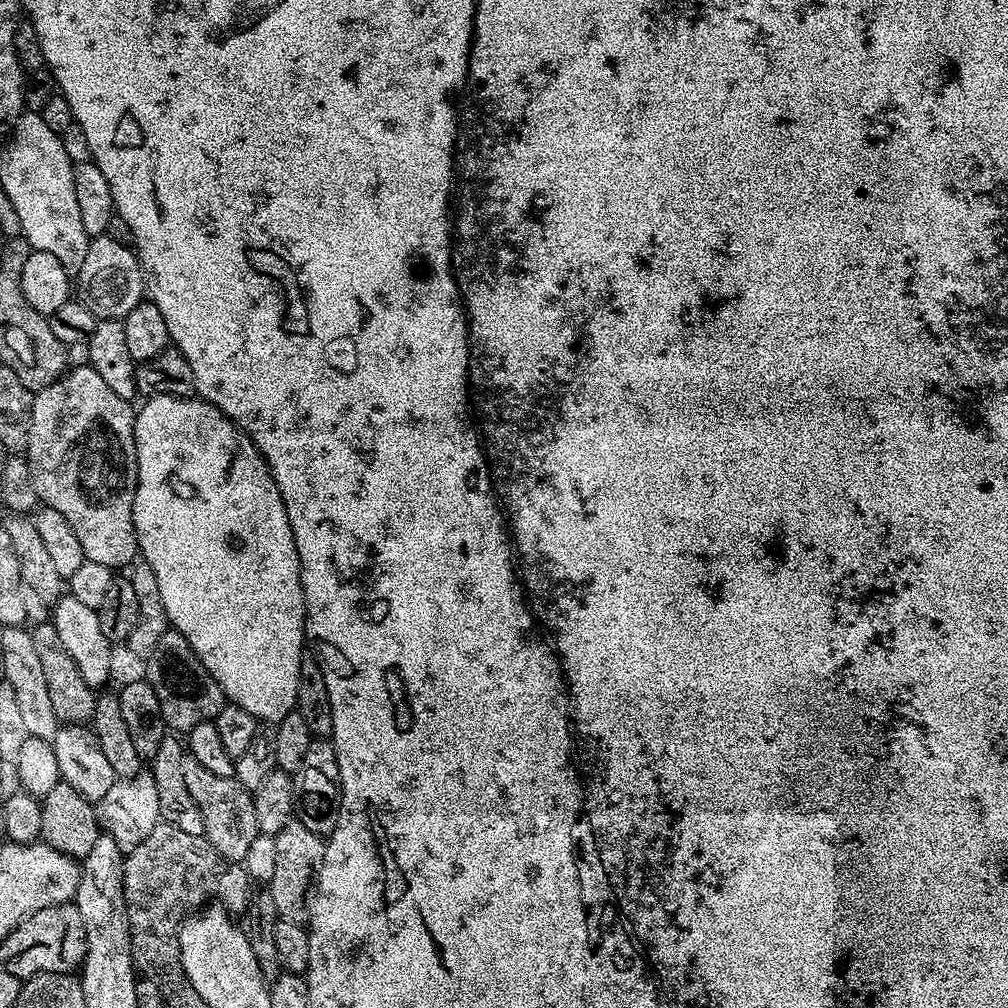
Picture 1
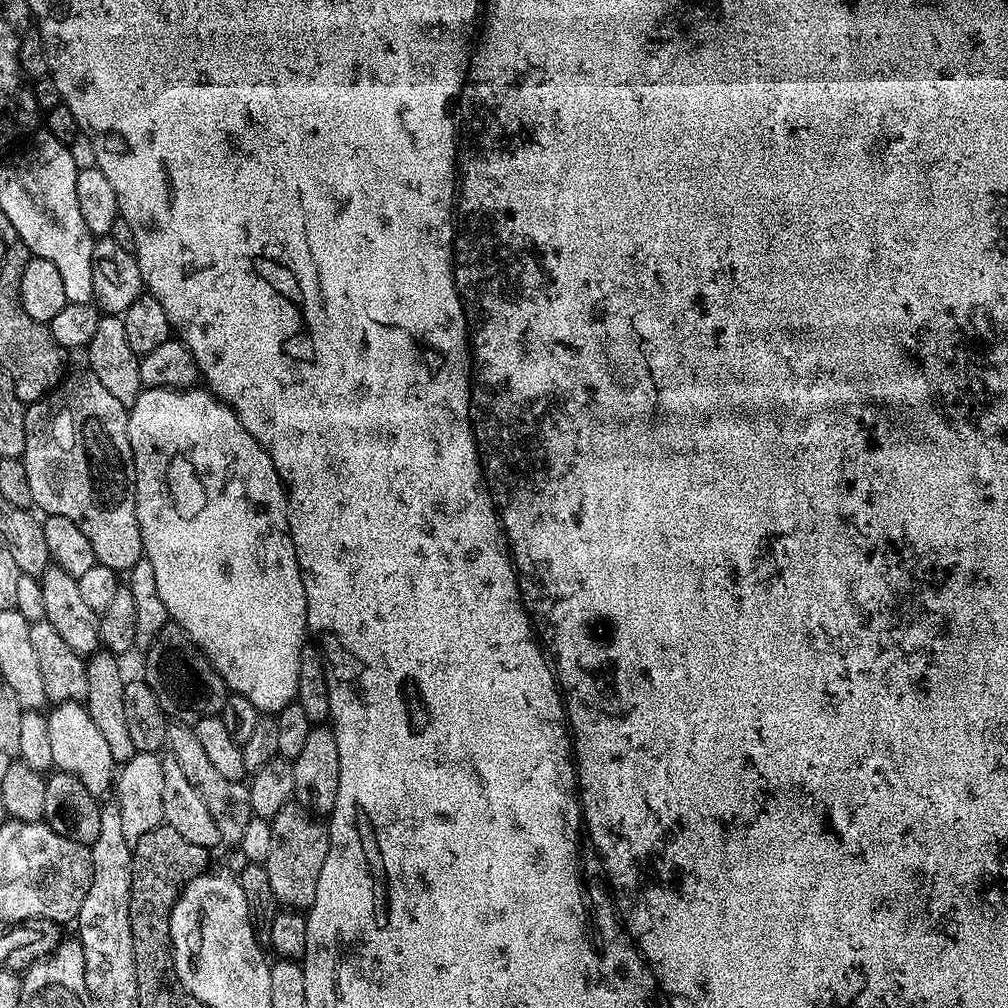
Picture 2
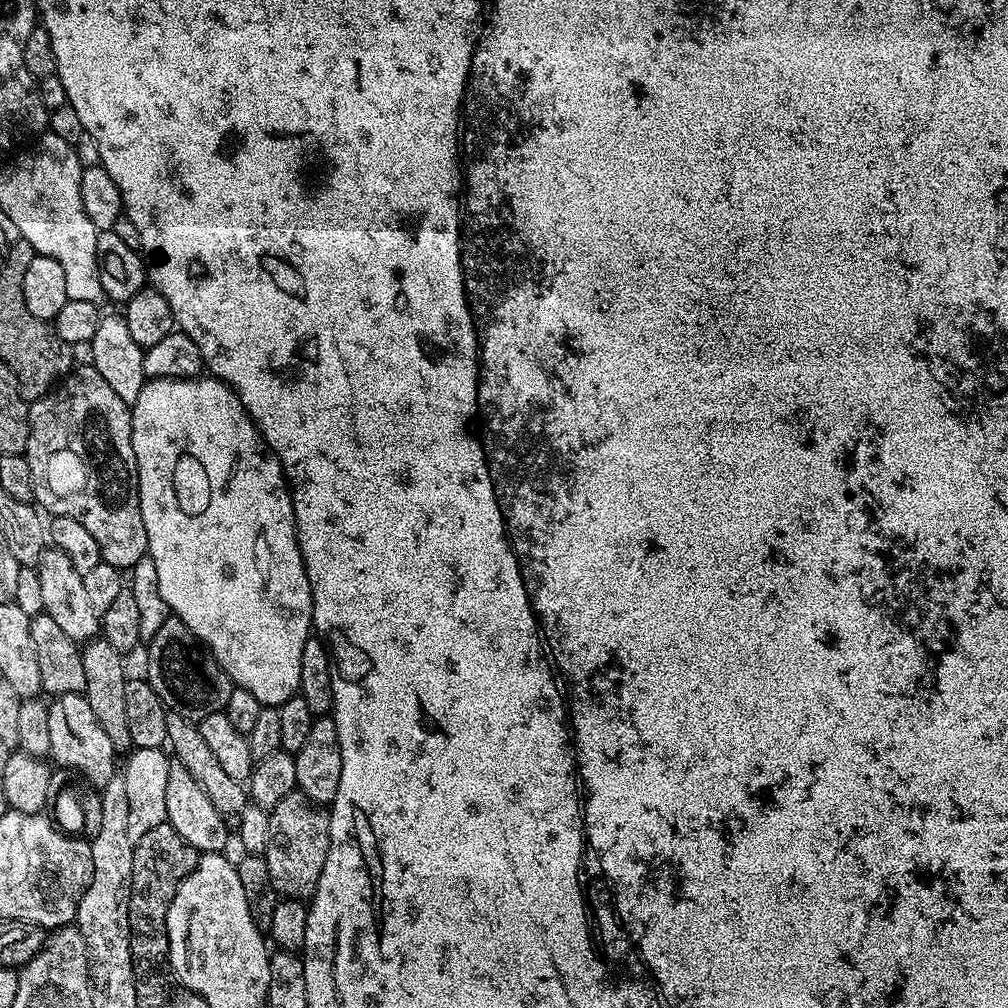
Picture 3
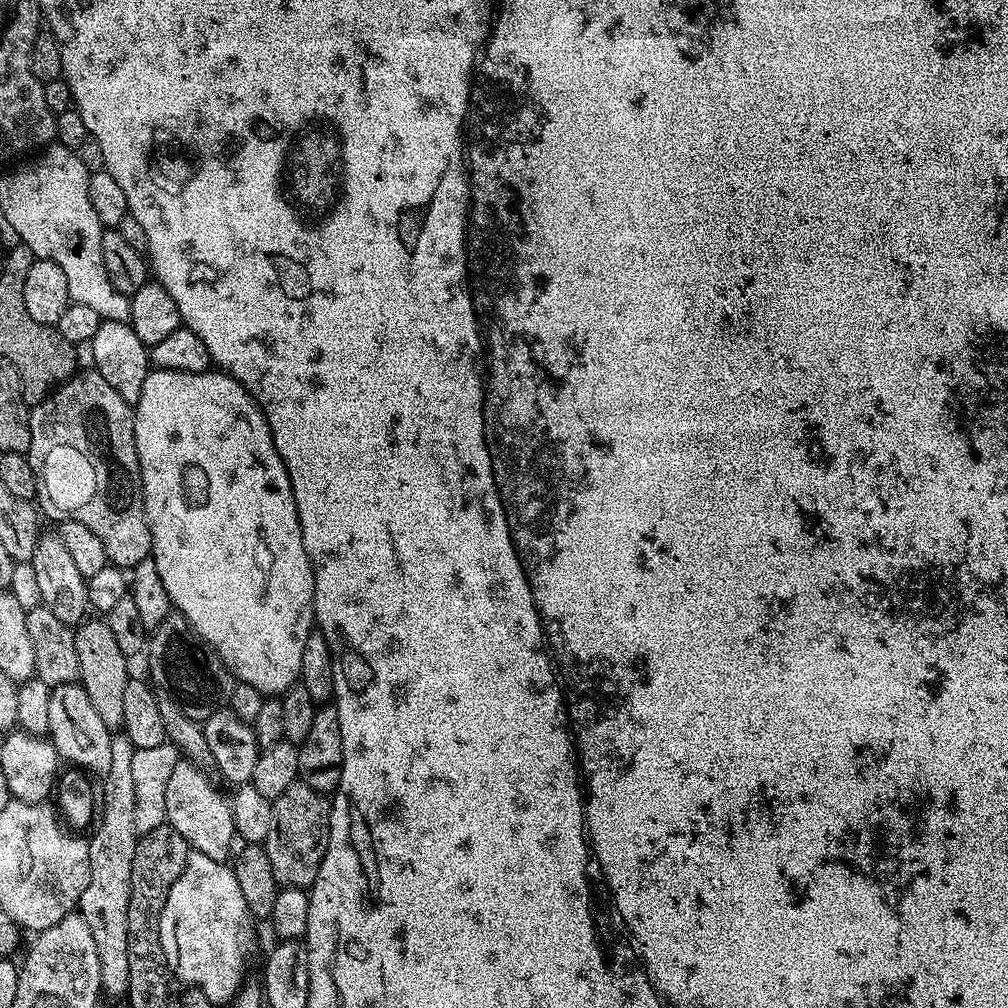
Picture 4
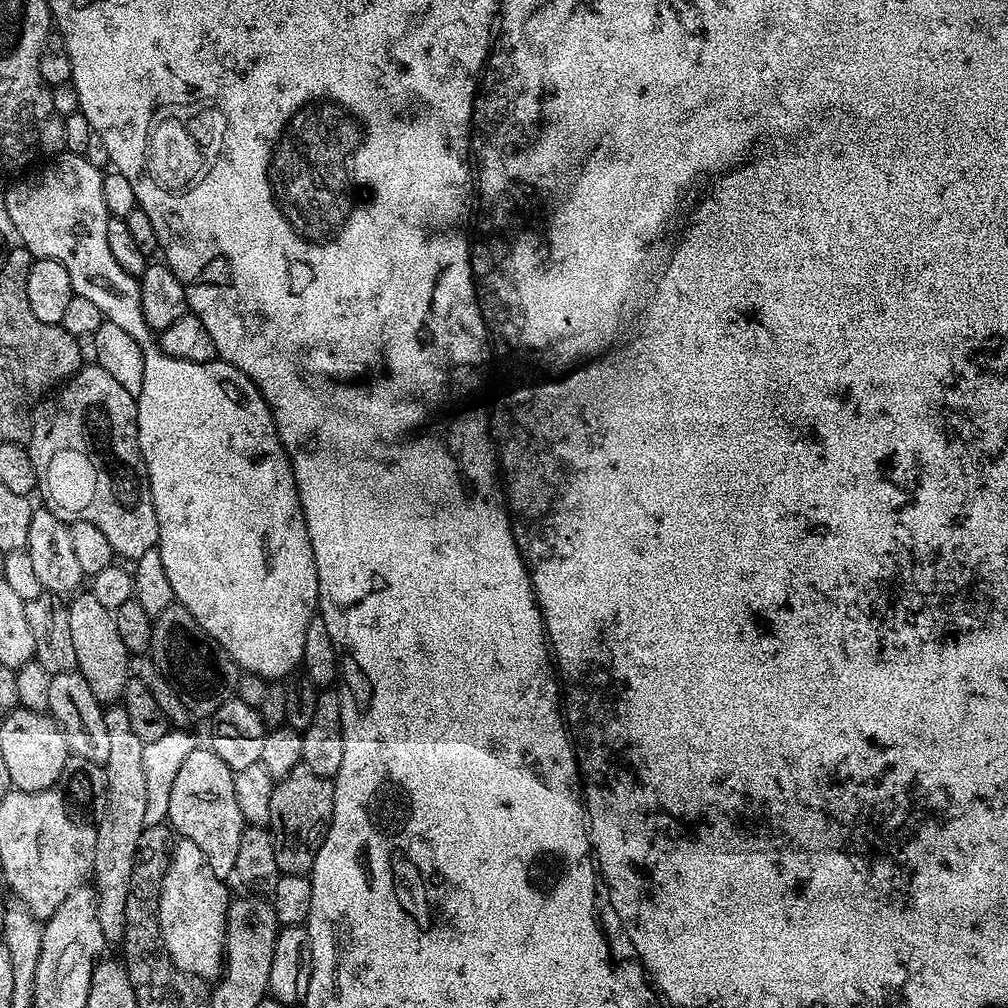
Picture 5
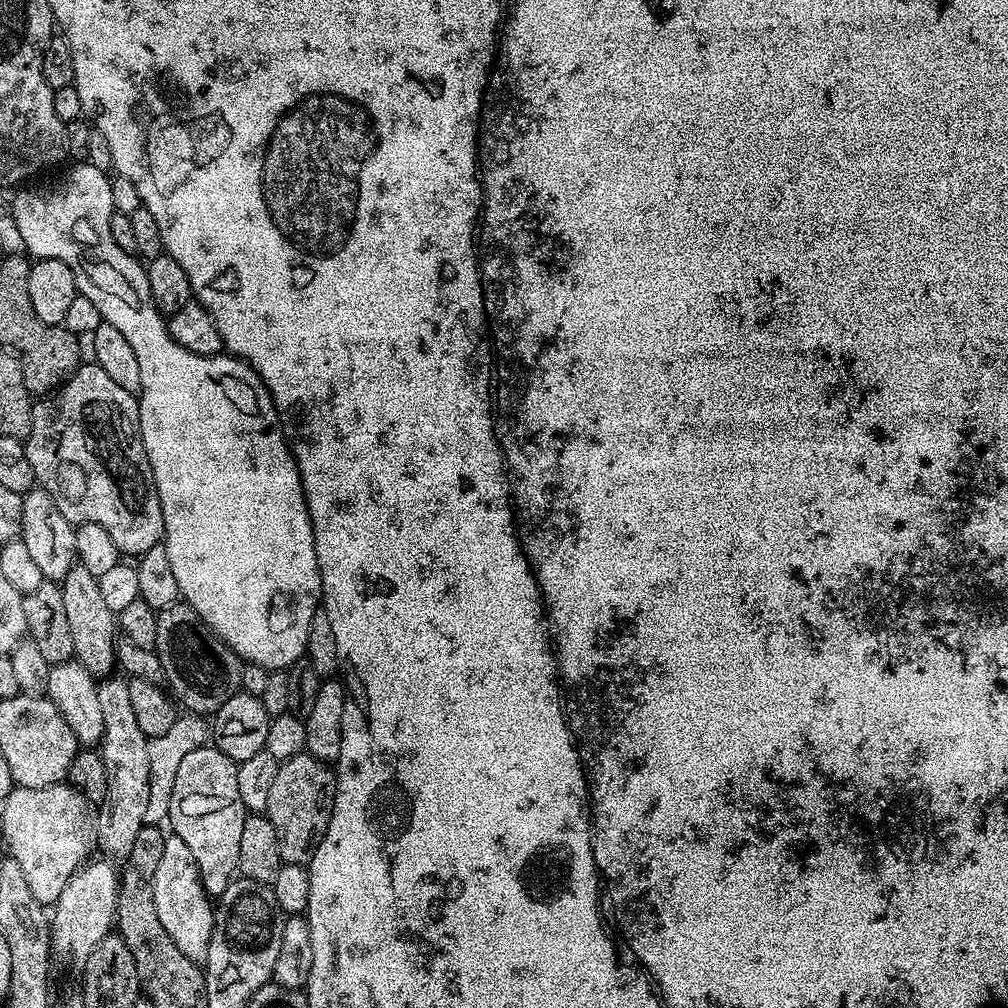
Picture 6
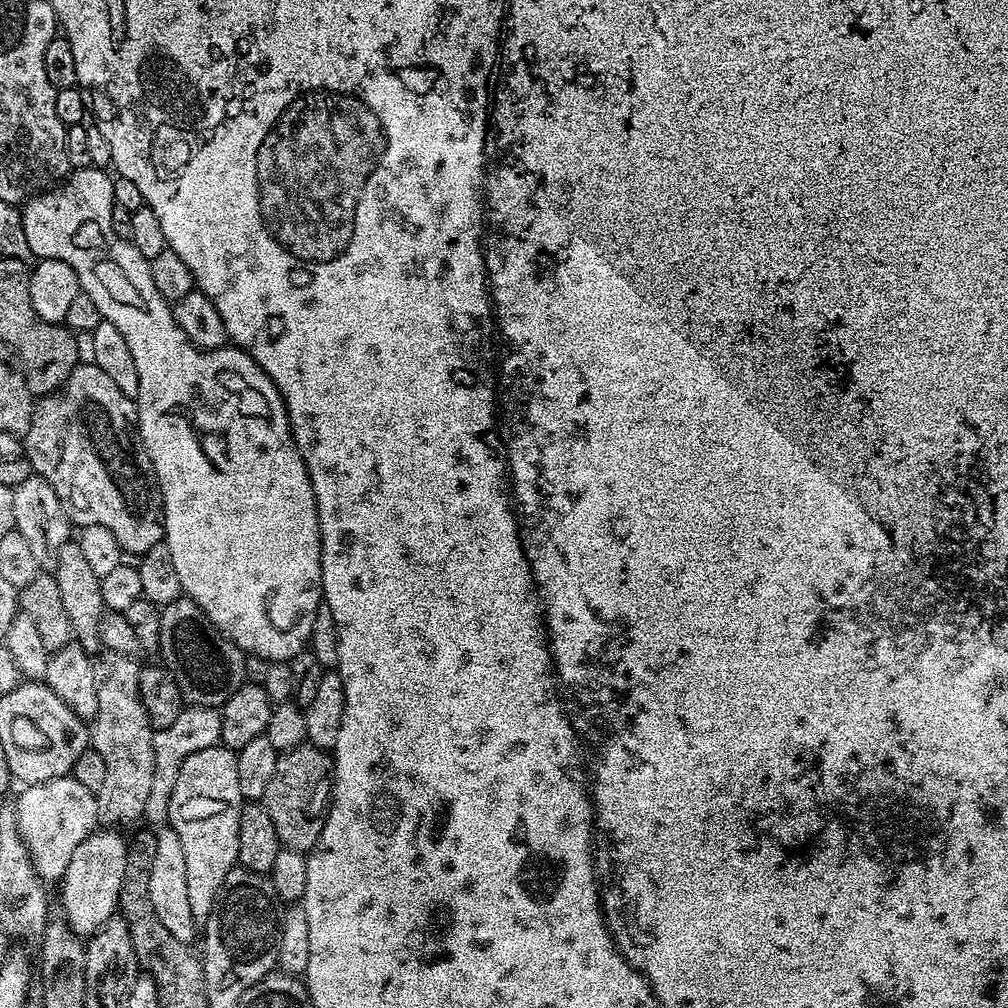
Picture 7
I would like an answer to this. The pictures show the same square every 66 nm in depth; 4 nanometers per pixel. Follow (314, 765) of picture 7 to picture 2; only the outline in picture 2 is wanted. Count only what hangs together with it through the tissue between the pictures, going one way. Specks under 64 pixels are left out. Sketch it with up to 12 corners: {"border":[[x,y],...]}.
{"border":[[295,802],[270,823],[277,905],[307,910],[328,853],[325,825]]}

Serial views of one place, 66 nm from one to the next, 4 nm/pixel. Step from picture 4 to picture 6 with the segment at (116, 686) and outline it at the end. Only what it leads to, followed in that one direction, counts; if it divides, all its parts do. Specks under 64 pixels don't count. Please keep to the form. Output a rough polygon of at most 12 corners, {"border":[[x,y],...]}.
{"border":[[77,562],[60,589],[74,658],[92,676],[117,667],[118,620]]}

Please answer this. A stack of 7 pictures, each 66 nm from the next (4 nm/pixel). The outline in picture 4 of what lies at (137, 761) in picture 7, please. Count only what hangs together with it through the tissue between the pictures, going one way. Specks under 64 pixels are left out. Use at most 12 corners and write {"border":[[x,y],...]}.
{"border":[[113,735],[78,905],[101,989],[130,978],[128,907],[138,839],[128,736]]}

